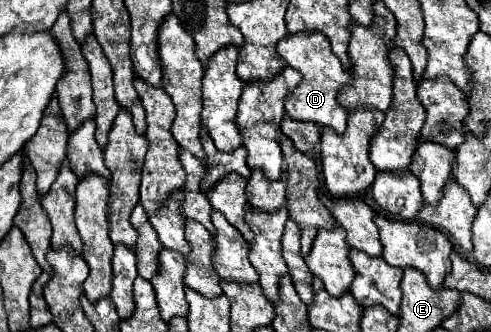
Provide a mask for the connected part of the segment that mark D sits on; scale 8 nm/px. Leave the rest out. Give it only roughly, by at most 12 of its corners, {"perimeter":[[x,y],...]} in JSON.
{"perimeter":[[322,32],[288,34],[276,50],[302,74],[286,114],[344,134],[336,94],[350,74]]}

